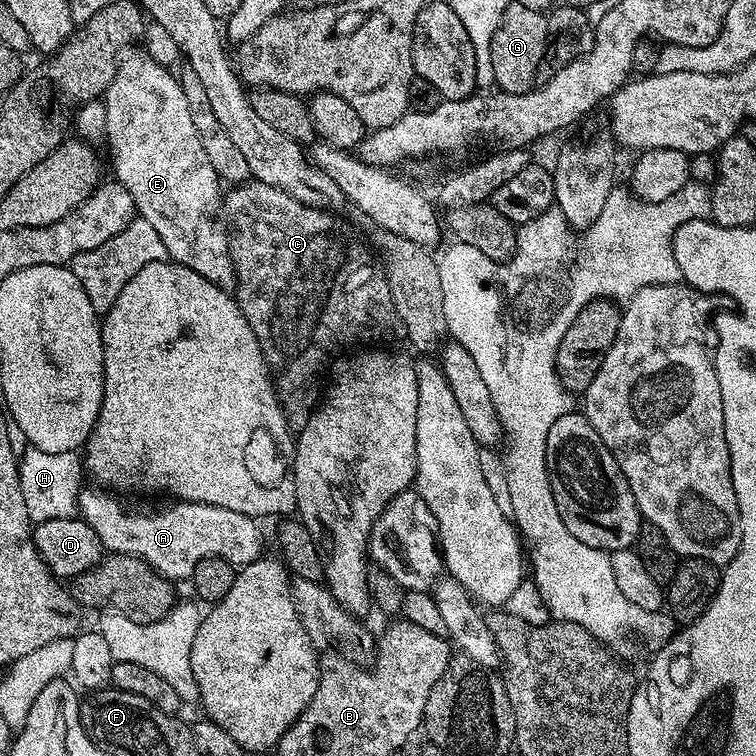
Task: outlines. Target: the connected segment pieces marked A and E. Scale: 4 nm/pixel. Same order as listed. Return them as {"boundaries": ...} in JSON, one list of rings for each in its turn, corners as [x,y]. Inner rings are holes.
{"boundaries":[[[[84,486],[80,489],[77,498],[79,519],[85,520],[94,530],[94,534],[98,534],[101,544],[109,553],[136,556],[140,560],[145,560],[159,576],[164,576],[173,582],[187,581],[191,577],[194,566],[207,556],[221,556],[234,566],[243,566],[259,560],[262,555],[260,532],[256,529],[257,521],[253,517],[243,516],[234,510],[226,510],[222,506],[187,502],[172,502],[169,508],[164,508],[161,512],[139,512],[136,508],[127,508],[116,497],[119,495],[100,486],[91,487]],[[196,516],[200,516],[200,536],[196,536]]],[[[146,54],[139,55],[125,55],[117,63],[114,82],[110,82],[102,97],[106,110],[106,144],[112,147],[115,179],[128,191],[130,198],[134,198],[139,219],[150,222],[150,226],[158,230],[158,238],[166,245],[169,260],[202,274],[202,278],[222,289],[231,289],[236,283],[236,267],[232,264],[230,232],[215,216],[222,208],[222,181],[214,166],[210,166],[206,150],[202,150],[202,141],[194,130],[190,106],[186,106],[186,94],[179,79]]]]}

